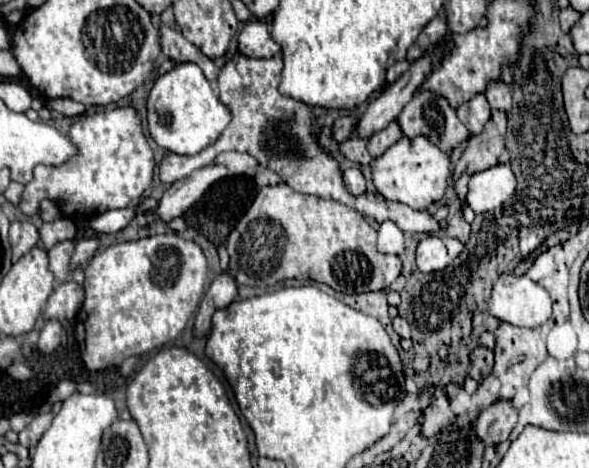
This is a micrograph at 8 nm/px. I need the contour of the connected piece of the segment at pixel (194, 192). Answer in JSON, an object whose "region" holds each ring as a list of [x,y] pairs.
{"region":[[[206,165],[202,169],[196,169],[188,177],[174,181],[160,197],[154,209],[154,215],[164,223],[180,217],[186,209],[190,209],[204,195],[204,191],[212,183],[216,183],[222,177],[226,177],[226,167]]]}

